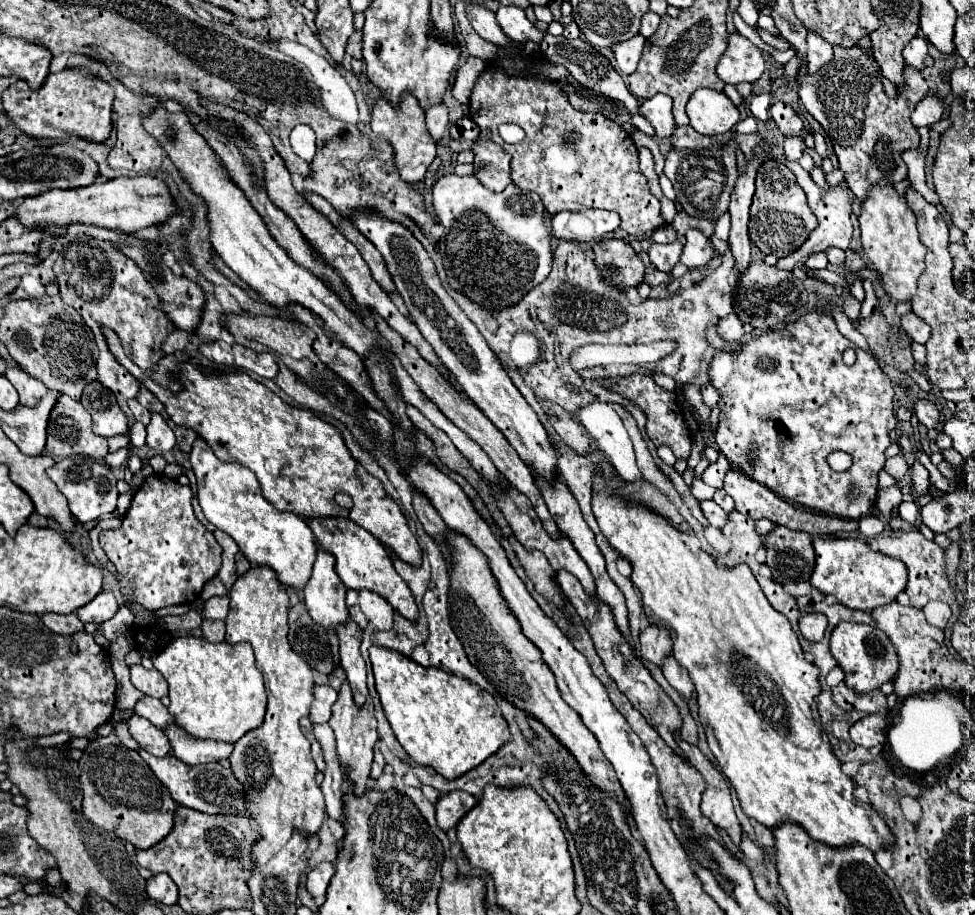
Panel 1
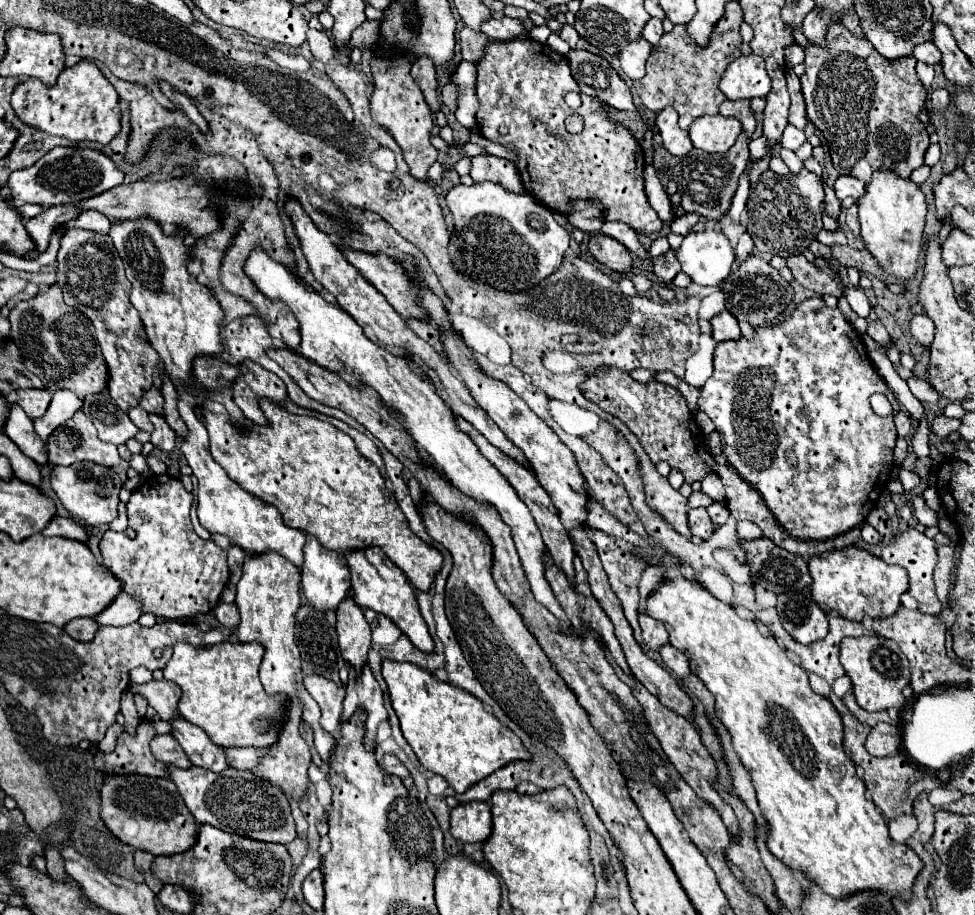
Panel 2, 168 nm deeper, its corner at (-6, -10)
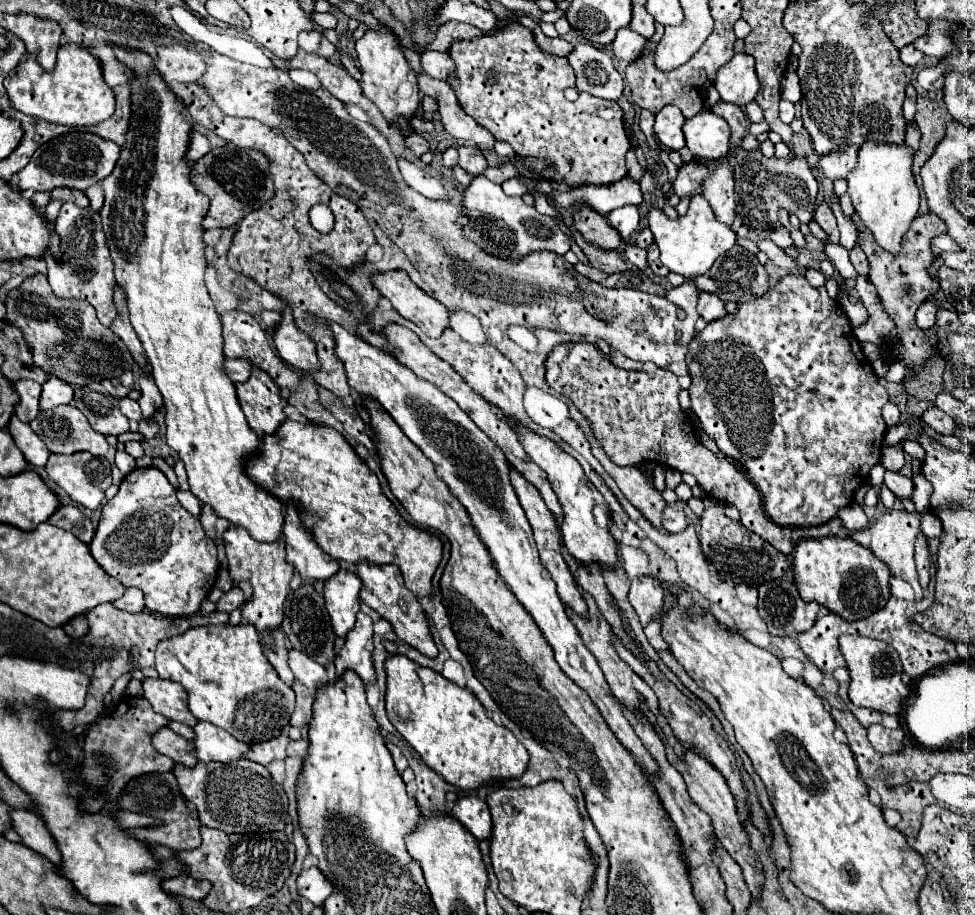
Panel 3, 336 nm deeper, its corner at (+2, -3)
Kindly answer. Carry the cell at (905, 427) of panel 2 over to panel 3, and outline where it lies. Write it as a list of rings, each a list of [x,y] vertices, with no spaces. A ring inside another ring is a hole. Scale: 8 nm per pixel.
[[[886,403],[884,409],[882,409],[882,417],[886,421],[886,425],[896,425],[898,423],[898,417],[900,417],[900,411],[894,403]]]

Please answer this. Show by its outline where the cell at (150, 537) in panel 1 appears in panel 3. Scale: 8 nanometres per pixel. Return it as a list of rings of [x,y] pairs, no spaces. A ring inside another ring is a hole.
[[[146,467],[146,469],[134,469],[132,473],[128,473],[122,483],[120,483],[120,489],[118,493],[102,507],[102,517],[100,517],[100,523],[96,527],[96,533],[94,533],[94,539],[92,543],[88,545],[90,547],[90,553],[92,557],[96,559],[96,563],[102,565],[104,571],[108,571],[114,579],[118,579],[124,587],[138,587],[144,591],[144,597],[146,597],[146,607],[154,613],[160,613],[160,615],[166,615],[166,617],[188,617],[188,615],[194,615],[198,609],[200,609],[200,603],[208,597],[210,589],[214,587],[216,583],[216,575],[218,575],[218,557],[216,557],[216,543],[204,533],[198,517],[190,515],[182,505],[180,501],[176,499],[176,489],[168,483],[166,475],[156,469],[156,467]]]

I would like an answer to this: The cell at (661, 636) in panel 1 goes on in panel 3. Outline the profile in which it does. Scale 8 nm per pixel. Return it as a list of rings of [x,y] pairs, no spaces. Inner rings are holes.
[[[644,575],[644,577],[632,581],[628,599],[630,599],[632,607],[636,609],[642,625],[646,625],[654,617],[654,613],[658,613],[662,601],[664,601],[664,593],[666,591],[664,591],[662,583],[652,575]]]

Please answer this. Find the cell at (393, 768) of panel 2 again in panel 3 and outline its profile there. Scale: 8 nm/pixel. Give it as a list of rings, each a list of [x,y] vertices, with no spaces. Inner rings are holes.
[[[386,743],[388,745],[388,749],[390,749],[390,753],[392,753],[392,757],[394,757],[394,765],[396,765],[396,769],[402,773],[406,767],[408,767],[408,761],[406,761],[406,757],[402,755],[402,751],[394,745],[394,743]]]

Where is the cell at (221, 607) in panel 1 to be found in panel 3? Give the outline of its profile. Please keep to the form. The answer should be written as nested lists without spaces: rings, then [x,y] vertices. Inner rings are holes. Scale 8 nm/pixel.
[[[232,587],[228,593],[224,593],[220,597],[220,601],[216,603],[216,607],[224,613],[232,613],[234,609],[238,609],[244,603],[244,593],[240,591],[240,587]]]

